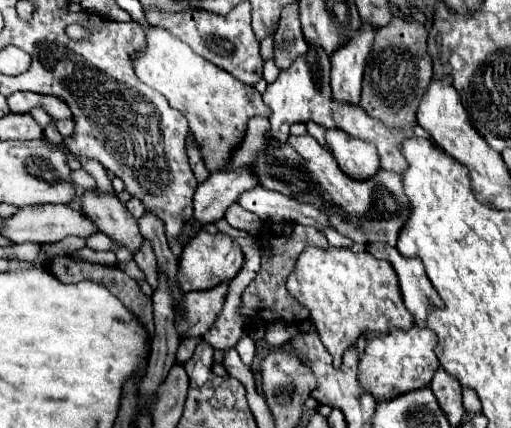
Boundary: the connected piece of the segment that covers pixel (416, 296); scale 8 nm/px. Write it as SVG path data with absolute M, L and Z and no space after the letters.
M369 244L367 252L373 254L375 258L391 262L391 266L395 268L395 272L399 276L399 286L403 292L405 306L415 316L417 326L427 324L427 314L433 308L443 308L443 300L439 298L439 294L435 294L435 288L431 286L429 278L425 276L423 264L419 260L403 258L397 252L397 248L383 246L383 244Z

